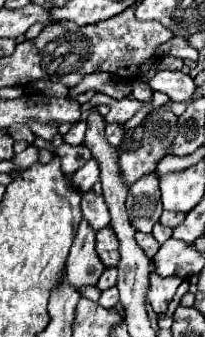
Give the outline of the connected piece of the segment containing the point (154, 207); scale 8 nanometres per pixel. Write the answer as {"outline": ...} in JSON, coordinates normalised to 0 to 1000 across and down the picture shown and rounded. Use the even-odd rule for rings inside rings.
{"outline":[[[751,510],[693,522],[673,540],[654,540],[654,552],[634,552],[615,617],[634,659],[673,688],[741,688],[741,671],[790,635],[780,534]]]}

